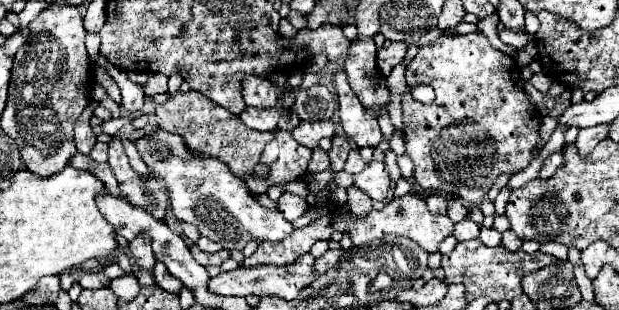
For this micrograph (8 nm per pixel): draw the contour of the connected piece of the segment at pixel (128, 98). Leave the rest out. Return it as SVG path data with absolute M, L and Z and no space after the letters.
M99 56L97 62L111 74L111 78L117 82L117 86L121 88L121 96L123 96L123 108L127 112L139 112L143 102L145 102L145 94L143 94L143 86L131 82L127 78L125 72L121 72L119 68L111 66L111 62L105 58L105 56Z

